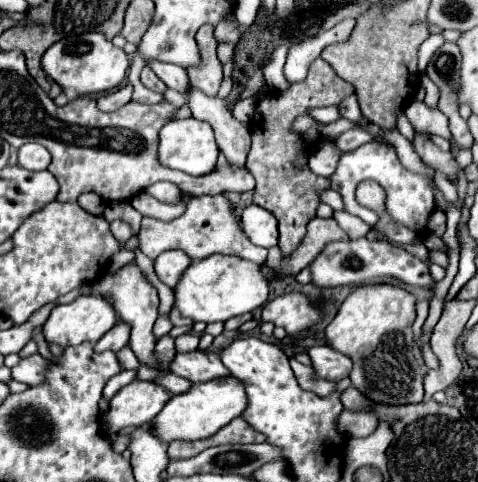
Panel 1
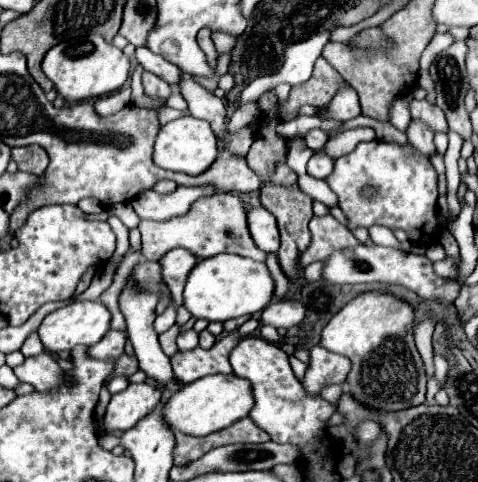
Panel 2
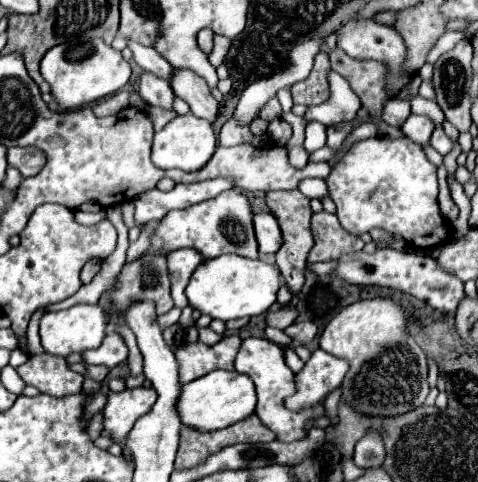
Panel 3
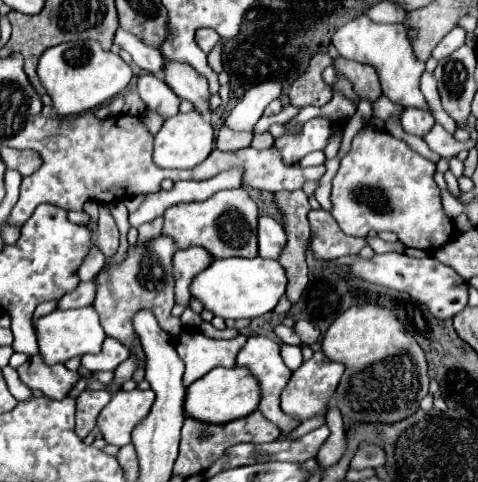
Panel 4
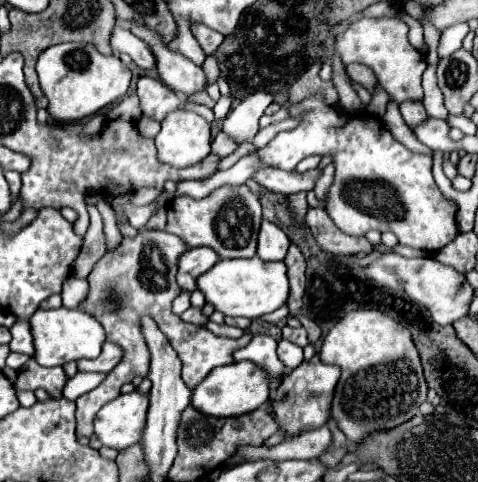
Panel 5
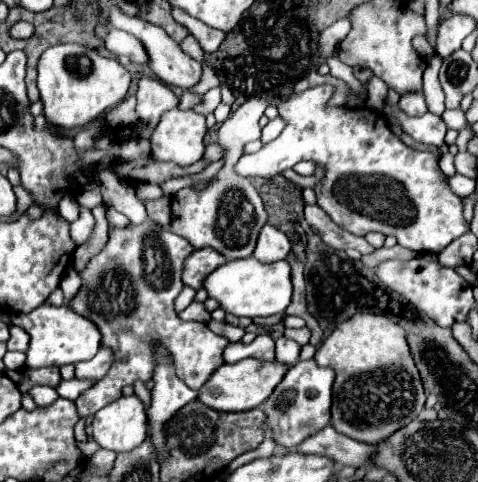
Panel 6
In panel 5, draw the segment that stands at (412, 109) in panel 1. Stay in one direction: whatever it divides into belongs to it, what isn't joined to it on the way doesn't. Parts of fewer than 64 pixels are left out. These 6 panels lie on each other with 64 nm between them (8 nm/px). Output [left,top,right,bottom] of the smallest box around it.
[334,18,426,104]

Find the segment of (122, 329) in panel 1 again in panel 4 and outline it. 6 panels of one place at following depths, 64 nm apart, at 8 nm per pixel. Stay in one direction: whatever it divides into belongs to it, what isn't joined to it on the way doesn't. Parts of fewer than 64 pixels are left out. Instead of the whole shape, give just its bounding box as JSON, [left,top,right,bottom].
[82,338,130,372]

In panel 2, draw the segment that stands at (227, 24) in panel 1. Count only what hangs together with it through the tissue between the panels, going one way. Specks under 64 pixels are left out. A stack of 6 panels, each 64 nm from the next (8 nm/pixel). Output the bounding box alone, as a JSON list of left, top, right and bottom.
[212,32,236,54]

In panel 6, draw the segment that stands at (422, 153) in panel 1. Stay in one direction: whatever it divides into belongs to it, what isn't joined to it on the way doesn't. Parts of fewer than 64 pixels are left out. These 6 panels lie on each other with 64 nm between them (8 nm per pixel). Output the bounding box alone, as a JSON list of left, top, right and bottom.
[398,92,428,116]

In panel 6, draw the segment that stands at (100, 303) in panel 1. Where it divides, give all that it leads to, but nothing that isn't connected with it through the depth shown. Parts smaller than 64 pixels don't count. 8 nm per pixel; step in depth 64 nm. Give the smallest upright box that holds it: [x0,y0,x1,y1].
[12,304,100,368]

